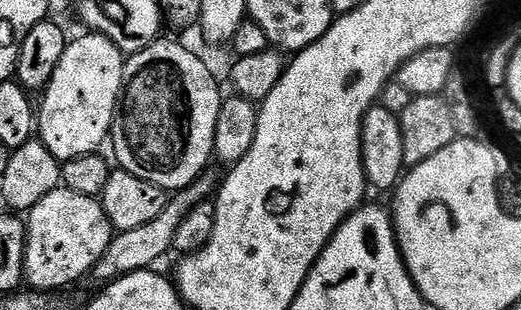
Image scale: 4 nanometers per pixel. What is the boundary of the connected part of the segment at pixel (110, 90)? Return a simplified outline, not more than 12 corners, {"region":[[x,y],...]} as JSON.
{"region":[[67,44],[41,94],[37,140],[61,163],[107,144],[122,50]]}

